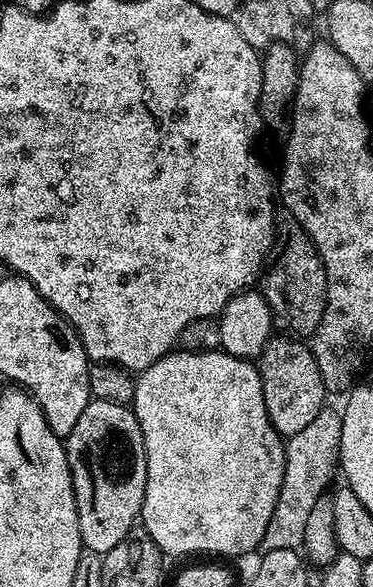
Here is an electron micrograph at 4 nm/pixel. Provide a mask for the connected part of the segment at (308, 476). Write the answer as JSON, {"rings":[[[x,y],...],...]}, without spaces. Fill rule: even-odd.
{"rings":[[[331,405],[322,407],[318,416],[302,430],[290,436],[285,443],[283,482],[279,489],[279,498],[267,530],[258,547],[260,556],[266,555],[273,549],[298,550],[303,545],[304,526],[307,525],[308,514],[312,506],[323,494],[336,476],[341,449],[342,419],[340,410]]]}

